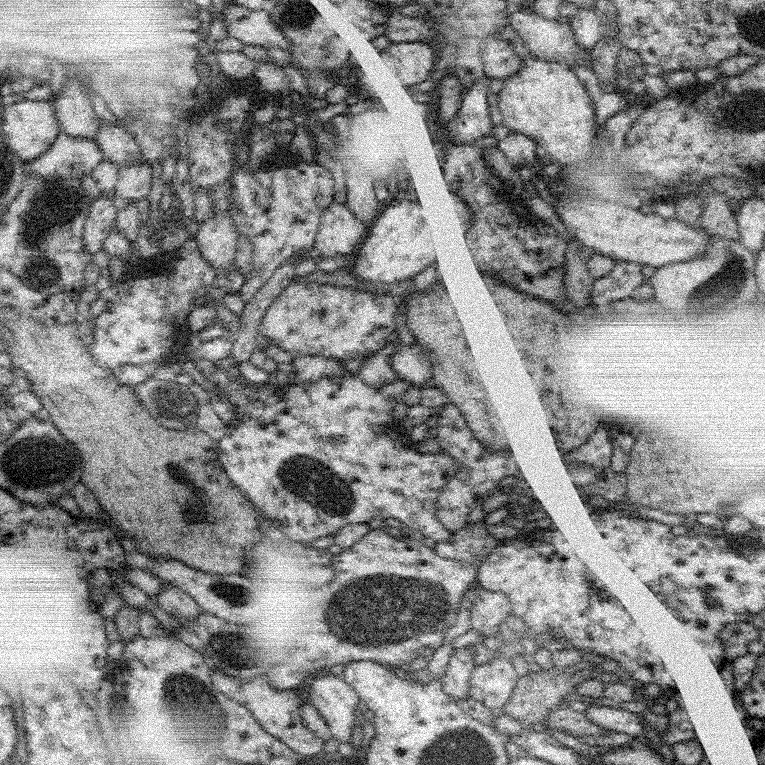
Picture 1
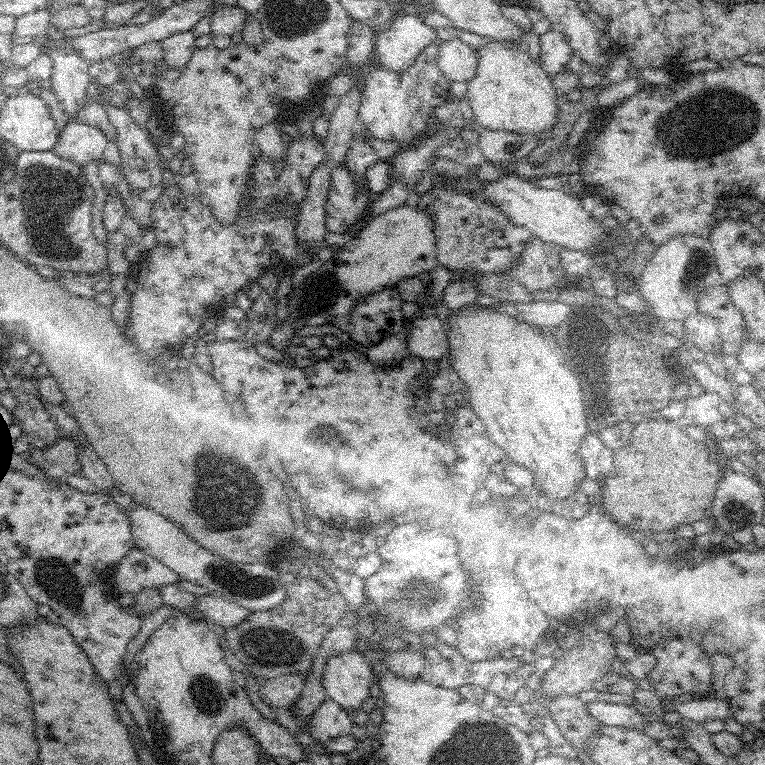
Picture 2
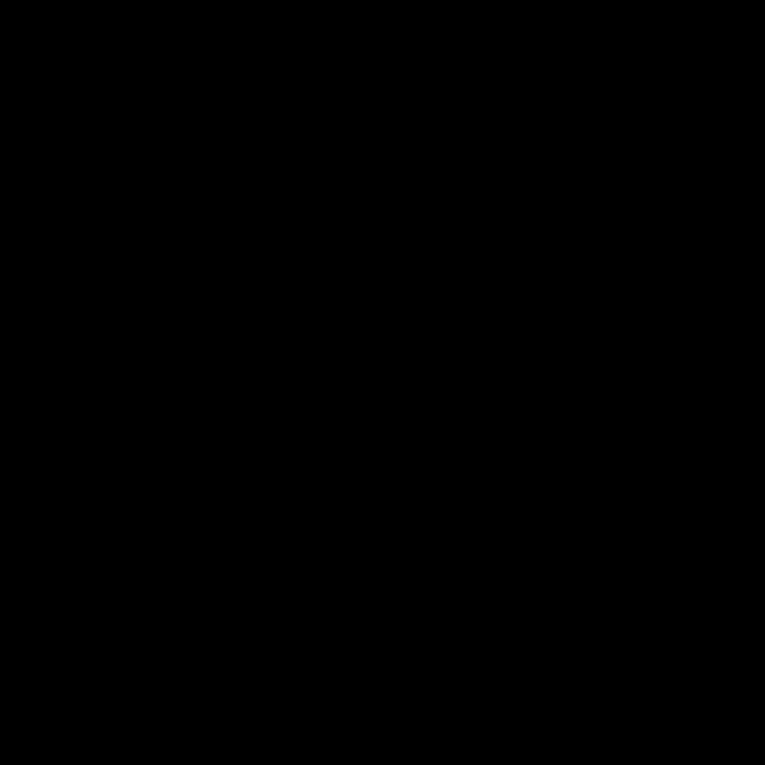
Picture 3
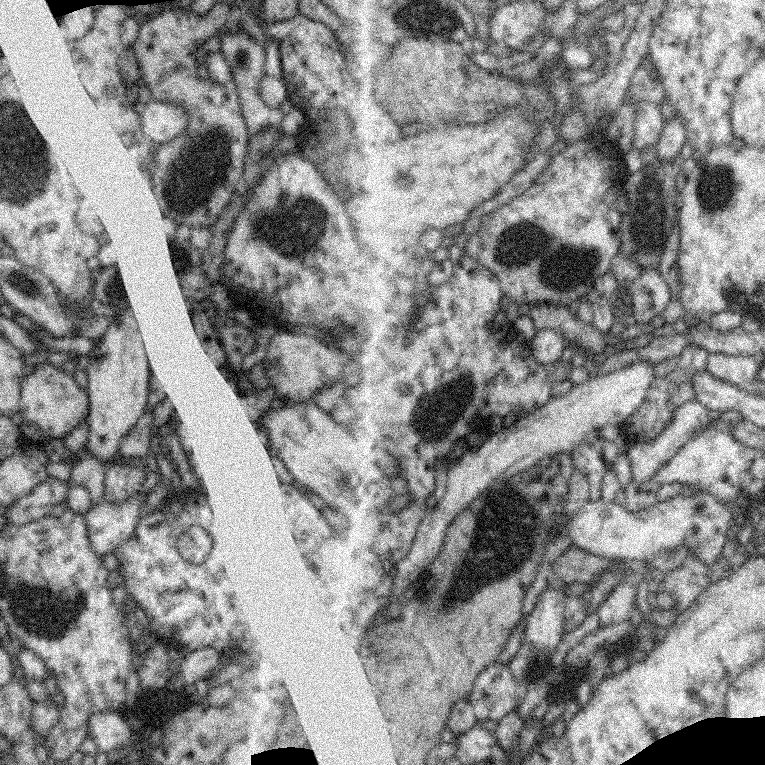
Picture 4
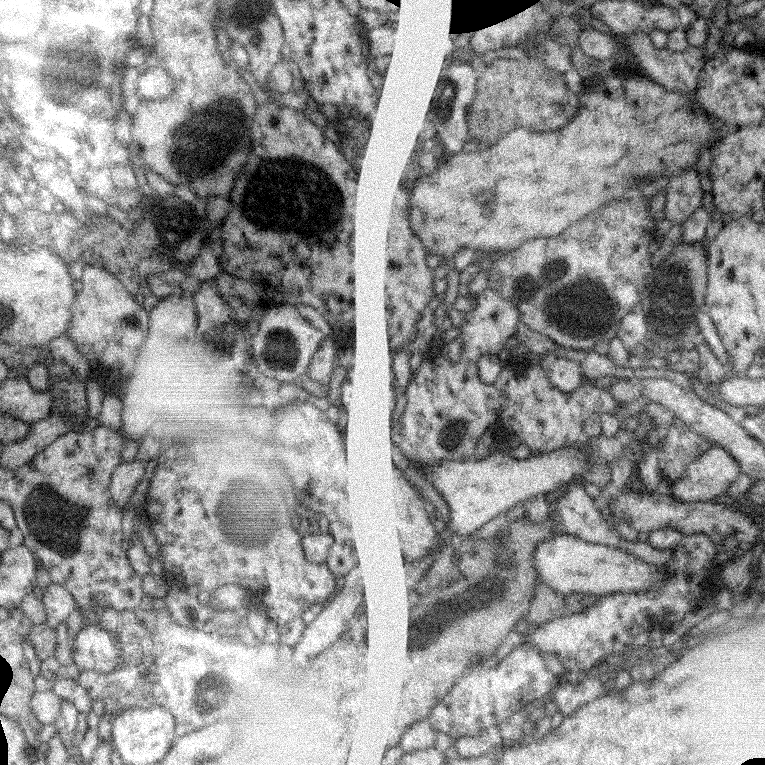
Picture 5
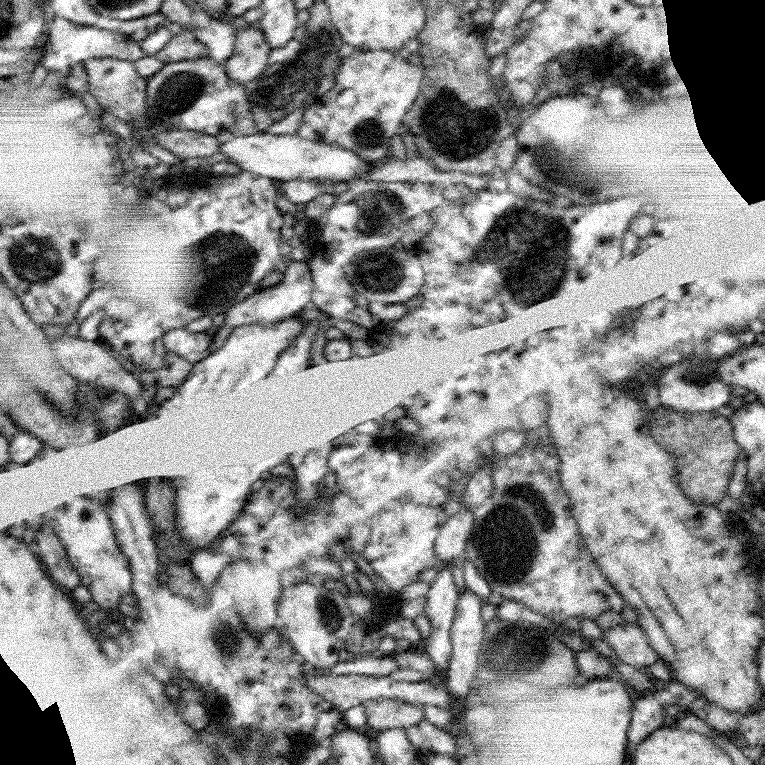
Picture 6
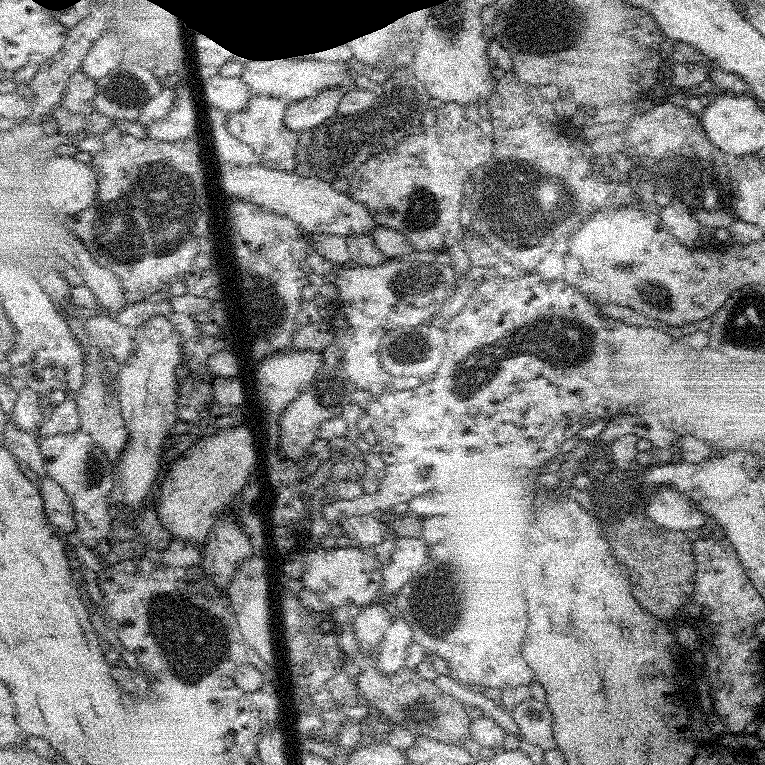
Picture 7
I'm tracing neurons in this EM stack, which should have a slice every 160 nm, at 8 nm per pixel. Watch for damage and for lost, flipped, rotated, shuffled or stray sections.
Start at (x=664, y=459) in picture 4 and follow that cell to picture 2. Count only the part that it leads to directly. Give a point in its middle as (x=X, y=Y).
(x=225, y=613)

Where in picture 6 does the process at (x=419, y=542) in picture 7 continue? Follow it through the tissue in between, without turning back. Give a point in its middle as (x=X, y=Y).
(x=451, y=542)

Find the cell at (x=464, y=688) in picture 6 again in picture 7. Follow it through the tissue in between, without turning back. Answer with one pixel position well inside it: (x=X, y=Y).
(x=392, y=655)

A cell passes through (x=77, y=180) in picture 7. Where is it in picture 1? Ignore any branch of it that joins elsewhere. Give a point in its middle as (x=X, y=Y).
(x=31, y=126)

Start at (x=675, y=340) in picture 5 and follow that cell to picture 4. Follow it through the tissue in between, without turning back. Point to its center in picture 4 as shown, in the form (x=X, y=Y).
(x=653, y=208)

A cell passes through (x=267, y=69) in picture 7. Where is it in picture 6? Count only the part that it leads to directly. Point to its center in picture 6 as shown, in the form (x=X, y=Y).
(x=186, y=46)

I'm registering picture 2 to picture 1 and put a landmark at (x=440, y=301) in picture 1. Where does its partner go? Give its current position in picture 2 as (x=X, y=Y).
(x=448, y=290)

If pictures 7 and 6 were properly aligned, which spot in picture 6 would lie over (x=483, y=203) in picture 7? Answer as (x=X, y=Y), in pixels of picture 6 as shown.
(x=416, y=123)

